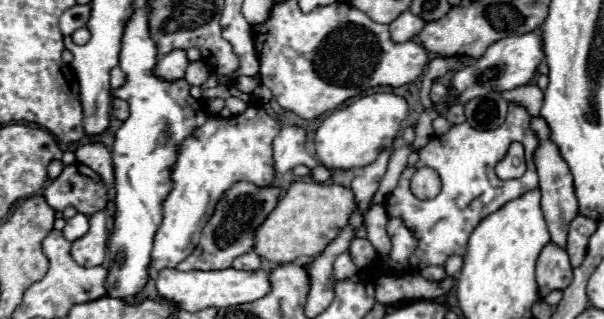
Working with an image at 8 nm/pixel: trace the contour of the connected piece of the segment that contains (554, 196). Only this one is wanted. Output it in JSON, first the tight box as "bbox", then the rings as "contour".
{"bbox":[532,118,578,248],"contour":[[[532,118],[532,130],[538,134],[540,138],[540,146],[534,154],[534,162],[538,168],[538,176],[540,176],[540,190],[542,190],[542,212],[552,236],[552,242],[558,244],[560,248],[566,248],[566,236],[568,236],[568,226],[574,220],[574,216],[578,214],[578,202],[576,202],[576,194],[574,194],[574,186],[572,186],[572,176],[570,170],[566,166],[566,162],[560,158],[558,148],[550,142],[550,130],[544,122],[544,118]]]}

